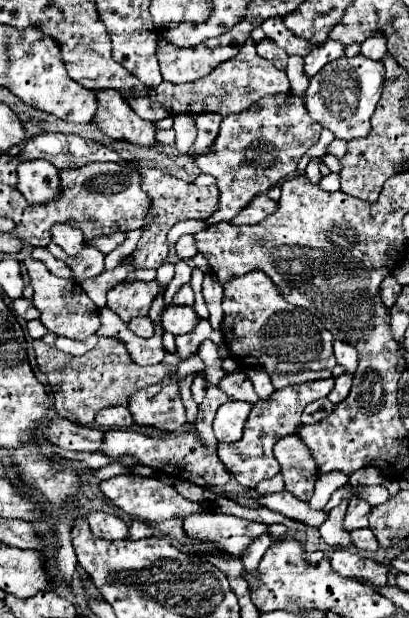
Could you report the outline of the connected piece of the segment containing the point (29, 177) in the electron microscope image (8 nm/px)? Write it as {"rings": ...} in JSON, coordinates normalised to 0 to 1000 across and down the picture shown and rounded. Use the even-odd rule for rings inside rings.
{"rings":[[[56,261],[46,264],[42,286],[42,306],[71,328],[120,328],[149,312],[139,273],[120,261]]]}

